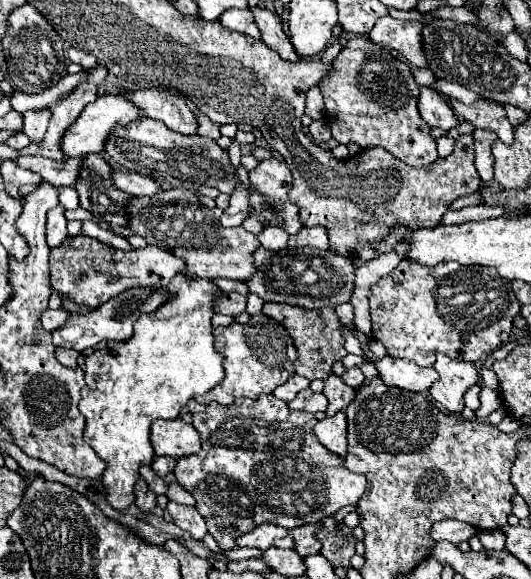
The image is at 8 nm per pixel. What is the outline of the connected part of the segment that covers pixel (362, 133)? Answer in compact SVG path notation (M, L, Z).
M351 38L347 40L345 48L337 54L333 60L331 72L321 80L319 84L323 100L325 100L325 122L329 124L333 138L341 144L355 142L361 148L381 146L387 152L391 152L395 158L403 160L409 166L429 166L437 158L435 140L431 138L431 128L417 112L417 96L419 96L419 84L415 82L415 76L407 62L397 58L391 48L383 48L381 44L375 44L369 38Z

